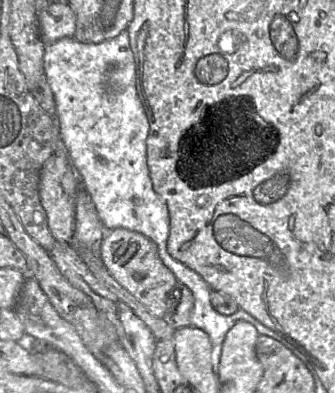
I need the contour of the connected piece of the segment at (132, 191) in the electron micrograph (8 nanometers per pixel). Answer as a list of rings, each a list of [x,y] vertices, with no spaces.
[[[127,29],[118,36],[101,43],[83,43],[73,37],[65,37],[47,44],[44,52],[44,73],[54,95],[61,139],[69,152],[77,176],[90,195],[103,227],[106,231],[116,228],[134,231],[156,244],[163,264],[174,274],[177,282],[185,285],[193,294],[194,305],[189,326],[201,329],[209,336],[213,372],[216,375],[218,373],[225,336],[238,321],[248,322],[256,328],[259,335],[266,335],[283,343],[284,340],[279,334],[241,309],[228,316],[216,312],[211,305],[212,290],[208,284],[200,275],[172,258],[168,253],[169,213],[166,203],[153,189],[148,171],[146,140],[149,133],[149,123],[137,93],[136,66]]]

